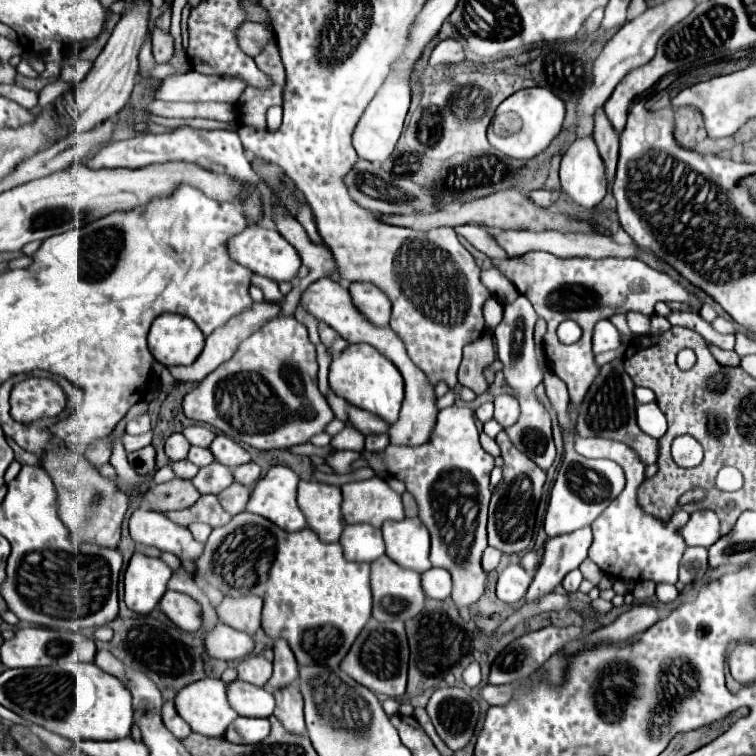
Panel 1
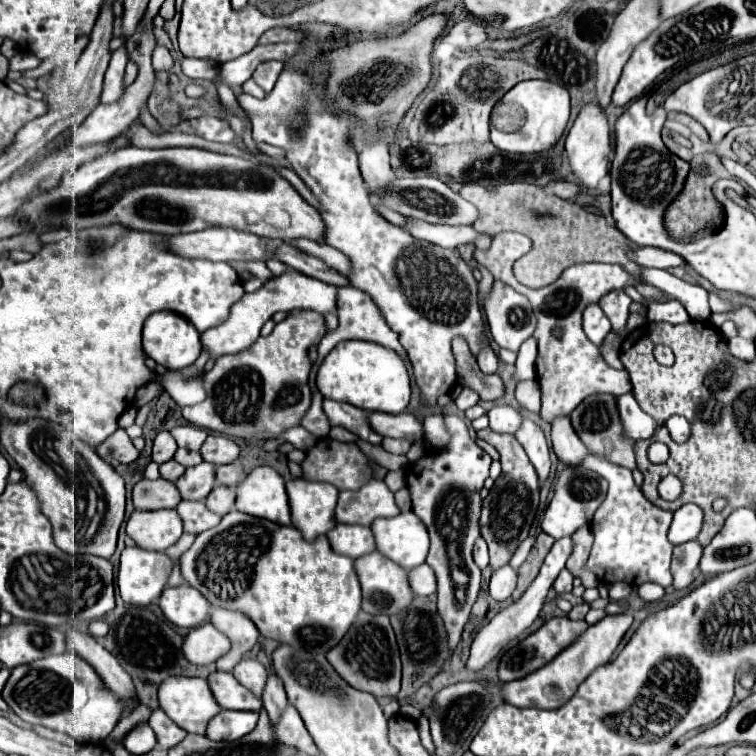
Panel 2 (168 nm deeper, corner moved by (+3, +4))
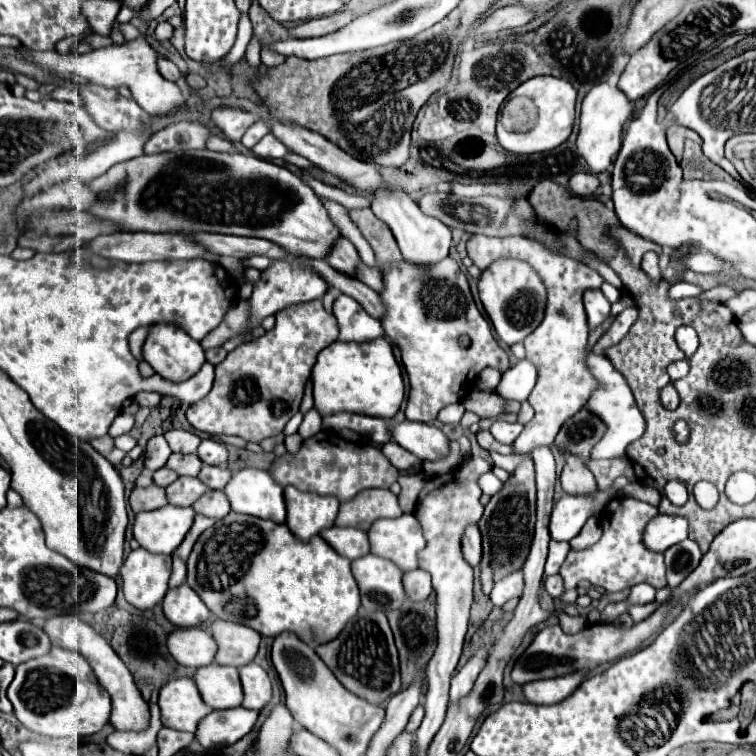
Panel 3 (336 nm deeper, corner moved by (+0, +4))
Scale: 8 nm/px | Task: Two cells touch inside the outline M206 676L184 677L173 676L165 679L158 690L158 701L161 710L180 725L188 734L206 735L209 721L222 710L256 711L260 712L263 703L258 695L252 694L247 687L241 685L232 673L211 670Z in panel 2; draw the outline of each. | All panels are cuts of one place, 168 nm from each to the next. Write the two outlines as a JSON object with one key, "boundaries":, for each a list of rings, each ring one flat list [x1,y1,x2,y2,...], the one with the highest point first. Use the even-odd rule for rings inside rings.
{"boundaries":[[[211,670,212,673,207,674,207,682,210,685,210,690,217,703,222,707,222,710,238,710,238,711,256,711,260,712,263,708,263,703,258,695,252,694,247,687,241,685,237,678,232,673,224,673,222,671]],[[173,676,165,679,158,690,158,701,161,710,165,711,169,719,180,725,188,734,206,735,209,721,222,711,210,690,206,676,200,678]]]}

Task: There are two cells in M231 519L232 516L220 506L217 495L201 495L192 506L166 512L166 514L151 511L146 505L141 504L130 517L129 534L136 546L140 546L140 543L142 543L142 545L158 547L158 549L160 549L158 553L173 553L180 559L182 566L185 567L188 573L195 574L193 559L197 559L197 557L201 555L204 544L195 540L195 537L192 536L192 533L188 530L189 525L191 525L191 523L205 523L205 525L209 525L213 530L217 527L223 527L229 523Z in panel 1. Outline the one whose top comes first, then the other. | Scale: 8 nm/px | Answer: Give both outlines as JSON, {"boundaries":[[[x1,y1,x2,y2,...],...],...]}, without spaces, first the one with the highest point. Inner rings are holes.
{"boundaries":[[[201,495,192,506,166,512,166,517,181,527,188,528,191,523,205,523,212,530,223,527,232,519,232,516,220,506,217,495]],[[144,504,132,513,129,524,129,534,136,546,142,543,158,547,158,553,173,553,188,573,195,574,193,559,201,555,204,544,195,540,187,527,176,525,166,514,151,511]]]}

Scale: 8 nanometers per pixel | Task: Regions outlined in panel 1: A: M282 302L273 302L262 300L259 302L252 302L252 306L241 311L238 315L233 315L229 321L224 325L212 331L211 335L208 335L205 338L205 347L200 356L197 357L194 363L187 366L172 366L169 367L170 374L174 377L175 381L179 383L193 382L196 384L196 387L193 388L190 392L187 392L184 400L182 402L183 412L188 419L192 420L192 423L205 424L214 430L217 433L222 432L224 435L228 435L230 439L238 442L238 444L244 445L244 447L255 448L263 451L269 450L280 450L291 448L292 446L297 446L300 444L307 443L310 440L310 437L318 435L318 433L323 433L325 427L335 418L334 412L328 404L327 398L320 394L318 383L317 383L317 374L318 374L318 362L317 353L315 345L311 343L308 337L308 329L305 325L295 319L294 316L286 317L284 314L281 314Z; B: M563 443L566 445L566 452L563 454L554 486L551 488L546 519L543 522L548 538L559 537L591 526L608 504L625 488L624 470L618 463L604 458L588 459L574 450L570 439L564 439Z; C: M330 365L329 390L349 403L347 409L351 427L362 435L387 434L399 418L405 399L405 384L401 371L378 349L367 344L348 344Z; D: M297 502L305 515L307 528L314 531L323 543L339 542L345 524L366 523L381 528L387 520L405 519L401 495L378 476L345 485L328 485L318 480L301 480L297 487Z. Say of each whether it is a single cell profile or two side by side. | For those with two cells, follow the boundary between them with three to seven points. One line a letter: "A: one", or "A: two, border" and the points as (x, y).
A: two, border (281, 314), (268, 320), (259, 329), (250, 334), (237, 347), (233, 355), (196, 384)
B: one
C: two, border (349, 405), (351, 404), (373, 412), (390, 425)
D: two, border (341, 487), (340, 494), (342, 500), (340, 512), (345, 523)

